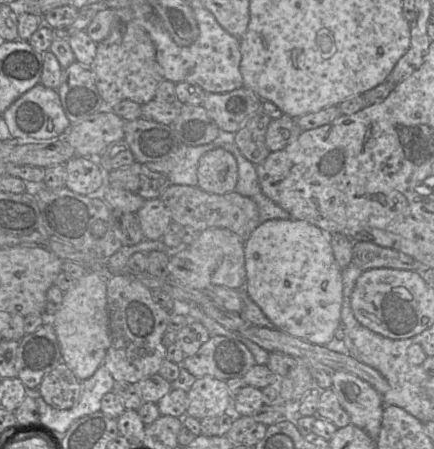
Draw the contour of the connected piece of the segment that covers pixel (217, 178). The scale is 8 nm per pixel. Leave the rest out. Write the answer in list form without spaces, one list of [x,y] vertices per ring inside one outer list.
[[[223,148],[204,153],[198,162],[197,187],[214,194],[226,194],[235,190],[238,166],[235,157]]]

